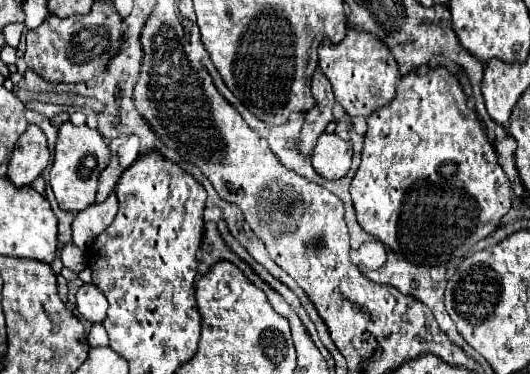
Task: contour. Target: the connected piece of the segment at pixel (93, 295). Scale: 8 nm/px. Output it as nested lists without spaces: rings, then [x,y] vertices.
[[[84,284],[78,294],[76,294],[76,308],[78,312],[92,324],[102,322],[106,318],[106,308],[108,302],[104,298],[104,294],[92,286],[92,284]]]

